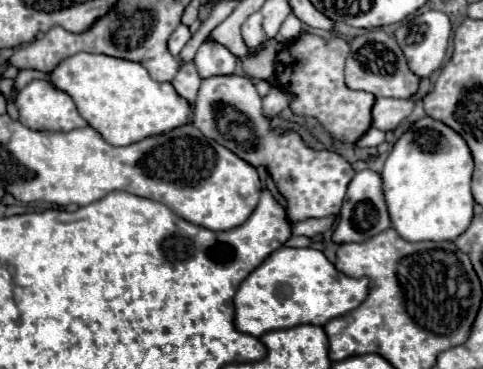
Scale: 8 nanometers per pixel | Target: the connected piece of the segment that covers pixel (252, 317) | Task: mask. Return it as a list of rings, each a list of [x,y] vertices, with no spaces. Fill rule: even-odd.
[[[281,247],[273,251],[249,277],[239,285],[235,305],[235,327],[241,333],[261,337],[267,331],[287,329],[295,325],[325,325],[341,317],[367,297],[367,279],[353,279],[335,269],[333,263],[317,249]]]

